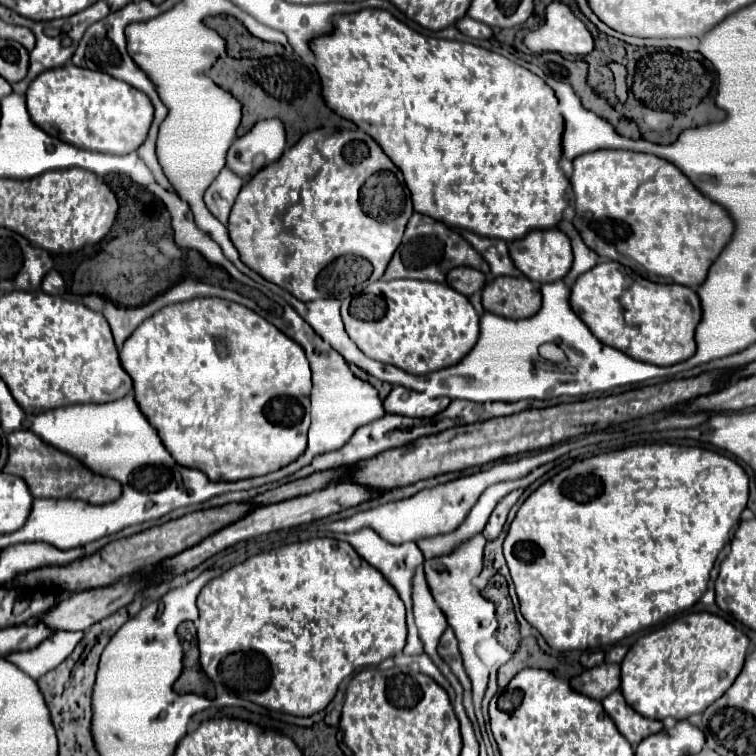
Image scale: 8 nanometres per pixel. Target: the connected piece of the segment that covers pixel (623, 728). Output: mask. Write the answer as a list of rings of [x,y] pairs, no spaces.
[[[615,690],[611,696],[607,696],[607,700],[601,702],[605,712],[611,716],[611,720],[615,722],[617,730],[629,740],[629,744],[635,748],[643,738],[659,732],[663,728],[663,724],[659,720],[651,720],[645,718],[641,714],[637,714],[623,698],[623,694],[619,690]]]

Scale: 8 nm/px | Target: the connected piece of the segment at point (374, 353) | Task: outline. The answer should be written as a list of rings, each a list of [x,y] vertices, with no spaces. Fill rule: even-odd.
[[[377,280],[359,294],[345,298],[341,304],[341,316],[349,338],[359,346],[361,352],[373,360],[393,364],[409,374],[429,374],[457,364],[475,346],[479,336],[479,316],[467,296],[455,292],[447,284],[427,280]]]

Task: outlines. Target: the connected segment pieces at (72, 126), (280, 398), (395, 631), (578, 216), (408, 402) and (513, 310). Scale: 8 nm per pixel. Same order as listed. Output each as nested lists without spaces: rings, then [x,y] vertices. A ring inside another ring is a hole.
[[[71,62],[39,74],[31,82],[25,98],[31,120],[49,136],[95,152],[135,152],[147,138],[153,120],[153,104],[143,92],[105,72],[79,68]]]
[[[195,298],[191,302],[179,302],[173,306],[165,306],[159,312],[155,312],[153,316],[149,316],[147,320],[143,320],[143,324],[139,324],[139,328],[135,328],[135,332],[121,346],[119,358],[121,358],[123,370],[133,380],[133,392],[135,392],[135,402],[137,402],[139,410],[151,422],[151,426],[157,430],[167,452],[175,458],[177,464],[187,466],[187,468],[199,468],[203,474],[207,474],[209,480],[233,482],[233,480],[263,476],[263,474],[275,472],[275,470],[291,464],[307,448],[311,370],[309,370],[309,362],[305,358],[305,352],[297,342],[293,342],[283,332],[279,332],[271,322],[267,322],[265,318],[261,318],[259,314],[255,314],[253,310],[249,310],[241,304],[235,304],[235,302],[223,300],[223,298]],[[217,340],[221,340],[227,346],[225,356],[219,354]]]
[[[313,538],[307,542],[295,542],[295,544],[287,544],[275,552],[263,552],[257,554],[249,560],[245,560],[239,566],[233,566],[231,570],[227,570],[225,574],[221,574],[219,578],[213,578],[211,582],[207,582],[201,590],[201,594],[197,597],[197,608],[199,610],[199,618],[196,622],[197,626],[197,644],[199,644],[199,652],[201,652],[201,666],[205,670],[205,674],[219,686],[225,686],[231,694],[251,700],[267,710],[277,710],[277,712],[285,712],[285,714],[293,714],[293,716],[311,716],[319,710],[323,710],[335,696],[337,686],[343,682],[343,678],[351,676],[357,668],[363,666],[377,666],[381,664],[385,658],[399,654],[405,648],[405,638],[407,638],[407,626],[405,626],[405,606],[399,598],[399,594],[395,592],[395,588],[385,580],[383,574],[377,572],[377,568],[371,568],[371,564],[367,564],[347,542],[335,540],[335,538]]]
[[[595,150],[573,160],[571,186],[575,194],[573,226],[583,242],[599,256],[615,260],[635,274],[663,284],[699,286],[709,270],[713,258],[725,248],[733,234],[733,220],[729,214],[709,198],[705,198],[677,166],[653,154],[639,154],[629,150]]]
[[[395,386],[383,400],[383,408],[387,414],[399,414],[409,418],[431,418],[443,412],[449,406],[449,402],[451,400],[447,398],[429,398],[421,392]]]
[[[499,276],[485,284],[481,304],[487,312],[505,318],[529,318],[541,308],[541,292],[525,276]]]

